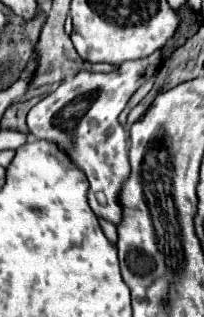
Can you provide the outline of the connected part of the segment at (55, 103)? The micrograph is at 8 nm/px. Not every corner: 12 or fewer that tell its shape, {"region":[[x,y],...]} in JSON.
{"region":[[163,52],[79,72],[37,102],[27,126],[59,142],[89,180],[91,210],[123,220],[129,178],[119,124]]}

